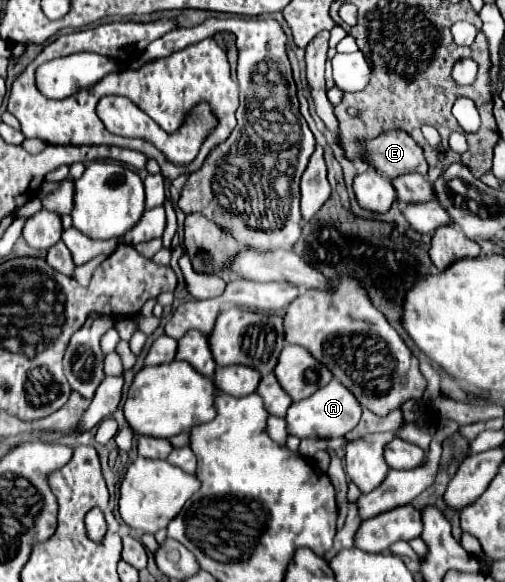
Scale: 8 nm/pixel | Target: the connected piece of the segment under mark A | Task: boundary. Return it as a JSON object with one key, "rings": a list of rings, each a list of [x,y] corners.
{"rings":[[[331,379],[329,385],[317,389],[317,393],[313,393],[311,397],[293,403],[287,409],[285,421],[287,421],[287,433],[299,439],[305,439],[305,437],[335,439],[351,431],[359,423],[359,417],[361,417],[361,405],[357,405],[357,399],[353,397],[353,393],[349,393],[349,389],[345,389],[337,379]]]}

